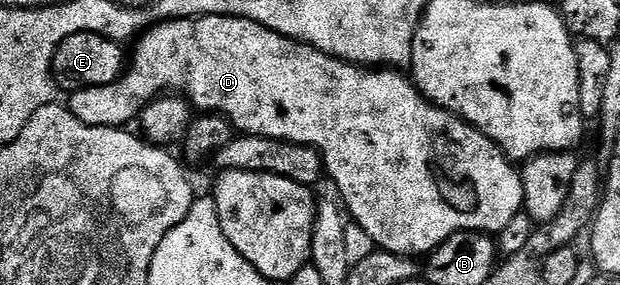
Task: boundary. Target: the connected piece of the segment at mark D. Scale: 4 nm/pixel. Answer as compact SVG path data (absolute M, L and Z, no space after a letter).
M190 17L184 21L160 21L158 25L152 25L134 42L135 54L130 54L129 64L123 70L123 76L118 77L113 83L101 87L89 87L88 89L76 89L70 94L69 108L81 123L89 127L109 127L121 129L131 124L143 112L143 108L150 101L167 94L182 95L191 102L196 110L203 113L217 113L220 117L227 118L240 134L248 137L272 137L288 141L294 145L308 145L313 147L323 156L323 167L328 178L339 184L339 197L342 208L349 214L350 220L368 233L375 240L380 250L397 253L400 255L430 255L436 247L445 243L455 233L470 231L473 233L490 233L498 235L513 219L513 215L524 212L523 208L523 179L520 170L516 168L510 157L506 157L493 139L489 139L481 131L477 131L468 121L463 121L456 113L442 109L439 105L428 101L415 87L415 82L410 76L396 71L391 67L364 67L351 65L348 61L338 61L336 57L330 57L328 53L317 51L313 46L304 41L294 41L292 37L281 35L269 27L259 25L249 19L240 17Z

